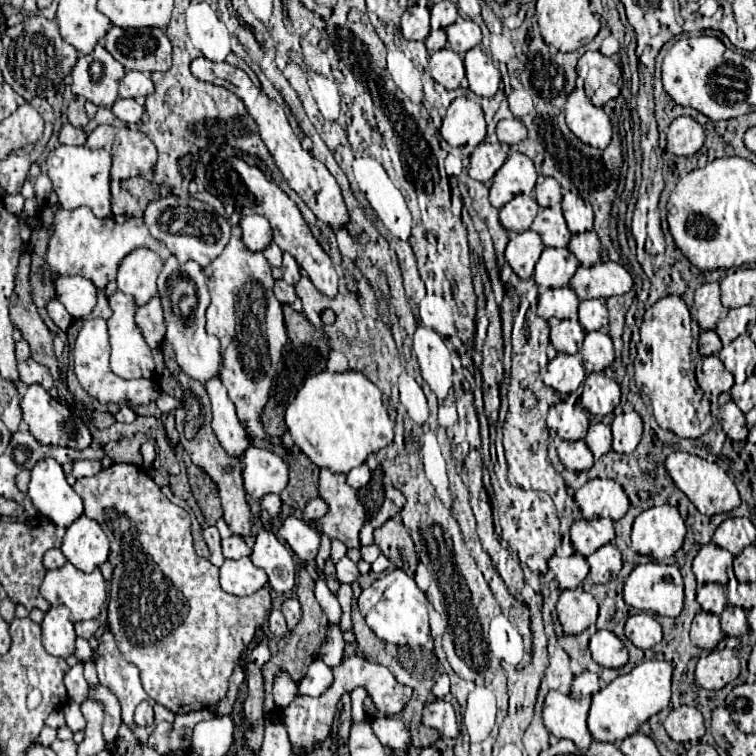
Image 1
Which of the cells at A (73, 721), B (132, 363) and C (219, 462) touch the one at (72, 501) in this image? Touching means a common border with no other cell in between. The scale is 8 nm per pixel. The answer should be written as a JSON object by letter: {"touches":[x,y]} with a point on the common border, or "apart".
{"A":"apart","B":"apart","C":"apart"}

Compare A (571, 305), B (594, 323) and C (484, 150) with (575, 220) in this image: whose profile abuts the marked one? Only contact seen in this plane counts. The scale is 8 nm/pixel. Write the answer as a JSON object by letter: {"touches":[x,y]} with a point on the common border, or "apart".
{"A":"apart","B":"apart","C":"apart"}

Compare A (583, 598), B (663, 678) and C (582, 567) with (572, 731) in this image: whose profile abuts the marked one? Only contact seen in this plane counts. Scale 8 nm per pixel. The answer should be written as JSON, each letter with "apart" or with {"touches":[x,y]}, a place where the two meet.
{"A":"apart","B":{"touches":[587,718]},"C":"apart"}

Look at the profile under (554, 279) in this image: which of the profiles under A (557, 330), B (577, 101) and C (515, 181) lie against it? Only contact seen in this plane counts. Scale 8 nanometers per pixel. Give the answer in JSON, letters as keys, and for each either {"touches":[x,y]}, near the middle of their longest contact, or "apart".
{"A":"apart","B":"apart","C":"apart"}

